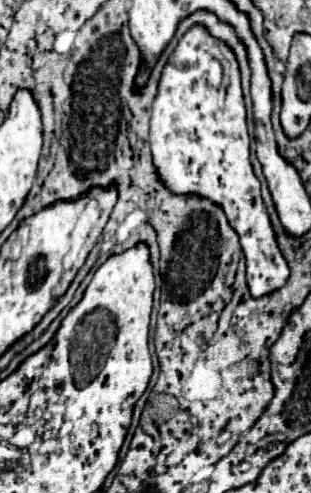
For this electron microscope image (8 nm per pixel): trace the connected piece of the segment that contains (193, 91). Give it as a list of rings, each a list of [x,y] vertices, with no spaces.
[[[202,26],[190,28],[174,50],[170,62],[162,72],[162,80],[158,86],[158,96],[152,106],[150,120],[150,148],[152,162],[156,166],[158,180],[172,194],[194,194],[200,198],[208,198],[218,204],[230,226],[240,238],[242,252],[246,256],[246,282],[252,298],[260,298],[282,288],[290,276],[290,268],[284,256],[278,250],[274,230],[270,226],[270,218],[262,204],[260,182],[252,172],[250,162],[250,137],[246,121],[246,108],[242,88],[240,88],[240,72],[234,52],[220,40],[212,38]]]

